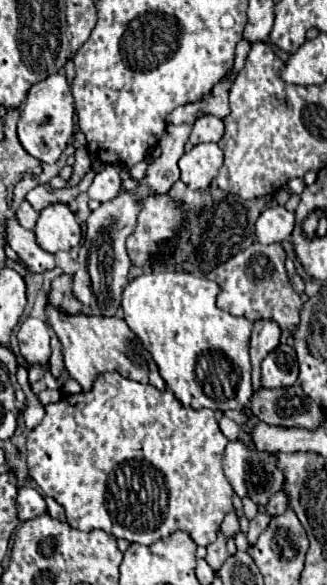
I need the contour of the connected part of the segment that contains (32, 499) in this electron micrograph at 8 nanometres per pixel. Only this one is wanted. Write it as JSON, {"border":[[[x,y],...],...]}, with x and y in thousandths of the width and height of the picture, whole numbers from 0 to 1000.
{"border":[[[64,832],[52,846],[52,880],[58,891],[89,891],[144,877],[138,850],[119,846],[101,832]]]}

